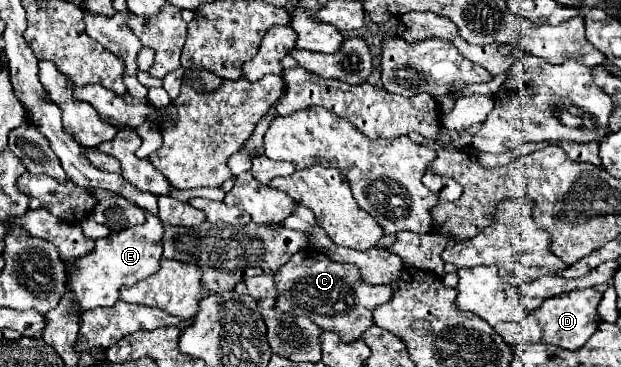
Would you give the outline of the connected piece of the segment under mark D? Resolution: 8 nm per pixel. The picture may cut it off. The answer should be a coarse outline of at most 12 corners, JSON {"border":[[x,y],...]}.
{"border":[[594,287],[546,299],[518,323],[494,329],[512,347],[574,351],[596,331]]}

